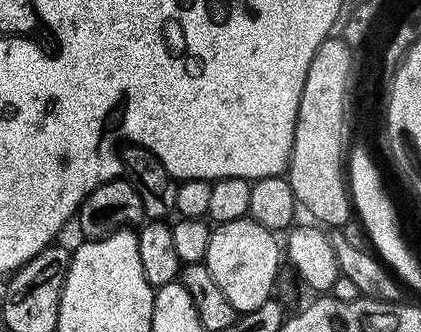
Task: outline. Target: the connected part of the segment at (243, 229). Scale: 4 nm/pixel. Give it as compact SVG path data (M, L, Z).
M250 218L225 222L212 231L205 263L225 298L233 302L236 313L252 312L272 299L279 260L281 264L281 244L275 240L278 240L276 233Z

